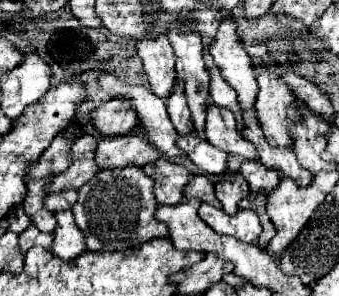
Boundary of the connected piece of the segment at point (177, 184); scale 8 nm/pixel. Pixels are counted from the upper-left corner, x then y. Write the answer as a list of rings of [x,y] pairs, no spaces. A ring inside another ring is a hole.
[[[157,160],[145,164],[143,170],[155,178],[155,198],[159,204],[177,204],[183,200],[183,188],[189,182],[187,168],[173,160]]]

